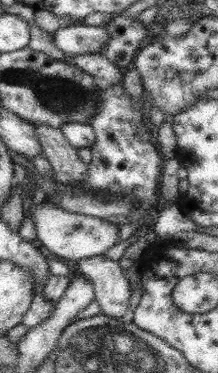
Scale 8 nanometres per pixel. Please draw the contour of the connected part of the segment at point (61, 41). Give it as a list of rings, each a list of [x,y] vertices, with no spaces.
[[[75,23],[51,34],[55,49],[67,56],[97,54],[107,44],[105,28]]]

